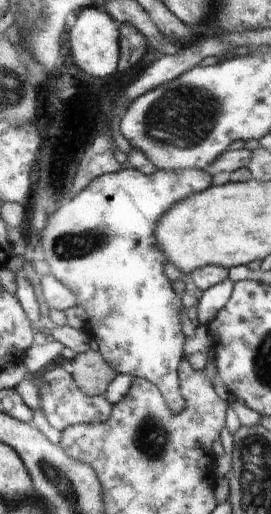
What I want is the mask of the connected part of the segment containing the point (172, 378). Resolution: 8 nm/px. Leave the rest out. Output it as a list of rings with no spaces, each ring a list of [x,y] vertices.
[[[134,168],[119,169],[117,172],[104,174],[96,180],[92,180],[84,190],[76,194],[74,198],[70,198],[66,204],[62,204],[56,212],[51,213],[47,218],[48,226],[46,226],[46,236],[52,238],[52,246],[54,246],[54,256],[58,256],[60,262],[56,262],[56,268],[60,268],[62,272],[52,272],[52,276],[56,280],[60,280],[68,290],[72,290],[76,294],[76,304],[84,308],[86,316],[86,332],[98,342],[100,346],[100,354],[106,360],[110,368],[114,369],[117,374],[130,374],[130,376],[139,377],[144,380],[151,381],[152,384],[163,394],[164,400],[168,404],[168,408],[176,414],[180,414],[184,410],[183,394],[178,394],[178,364],[182,364],[182,354],[184,354],[184,334],[182,334],[182,326],[180,326],[180,312],[182,312],[182,302],[176,296],[176,292],[172,290],[172,286],[168,284],[168,278],[164,276],[164,264],[166,264],[166,256],[162,249],[156,244],[155,231],[159,225],[159,221],[164,217],[164,212],[168,212],[168,208],[173,208],[180,200],[188,199],[188,196],[195,196],[198,192],[205,192],[208,186],[212,184],[212,176],[207,172],[202,172],[196,168],[186,168],[186,170],[178,172],[170,172],[168,170],[160,170],[156,174],[144,175]]]

